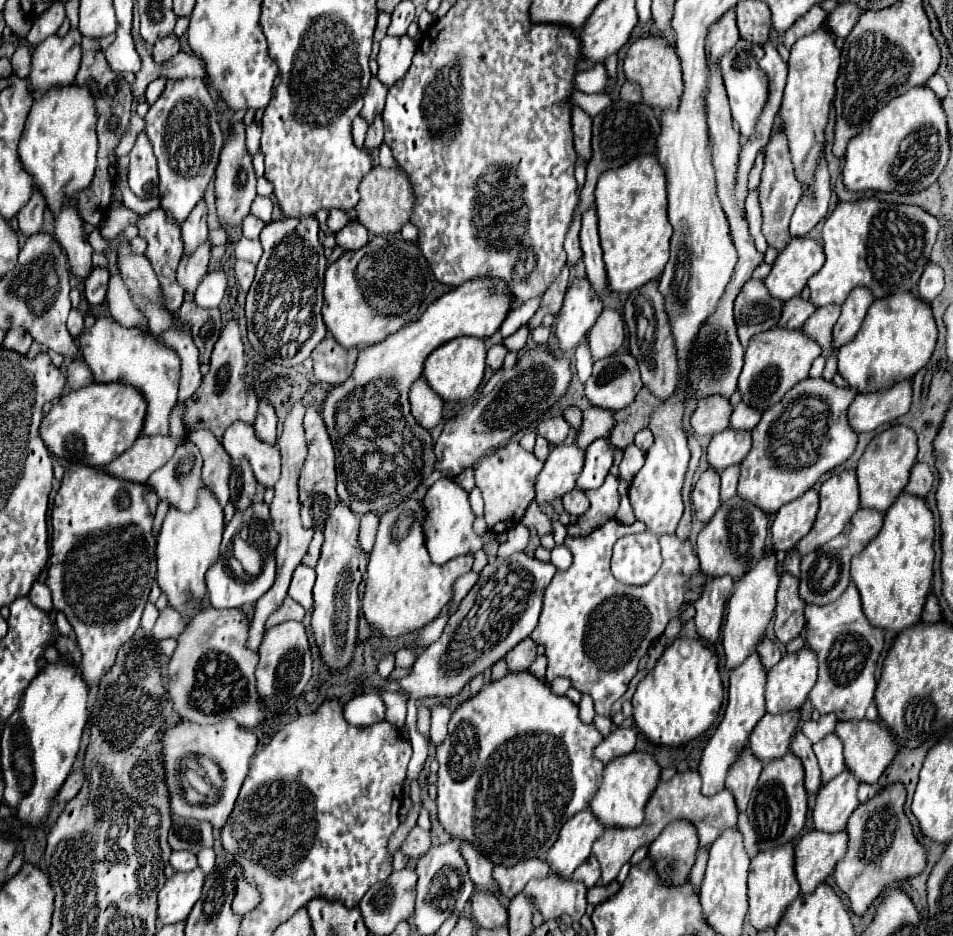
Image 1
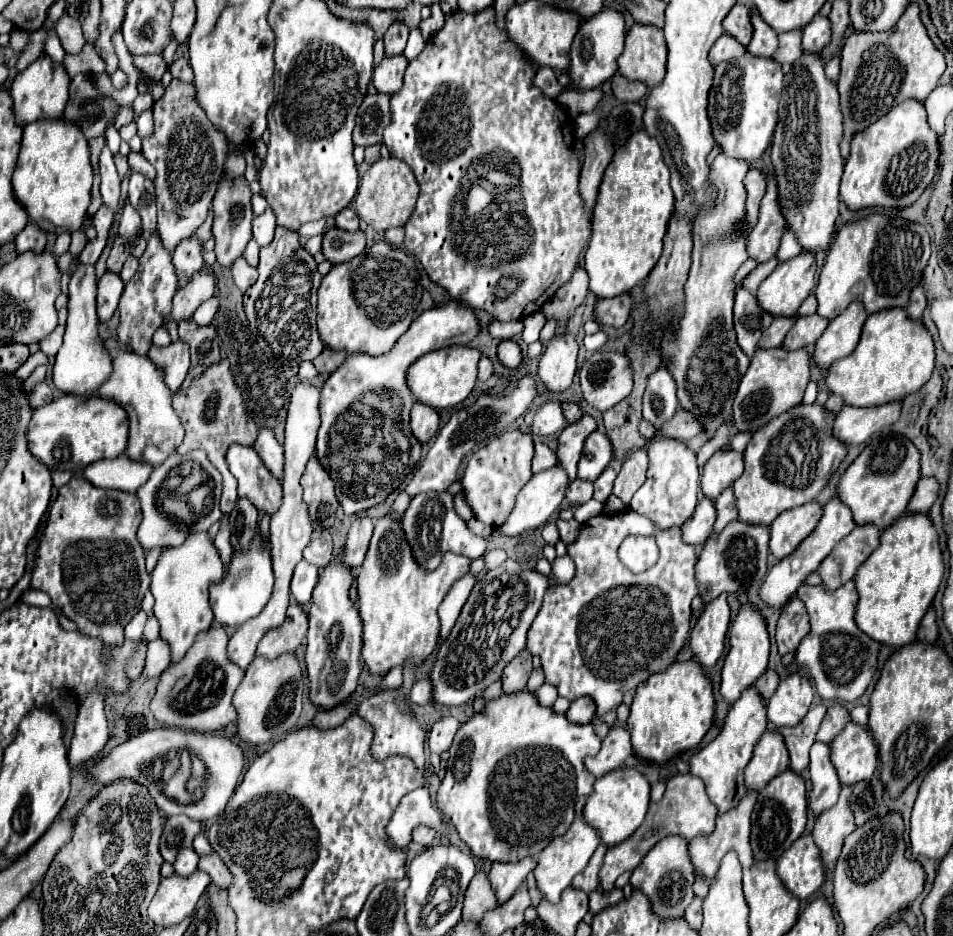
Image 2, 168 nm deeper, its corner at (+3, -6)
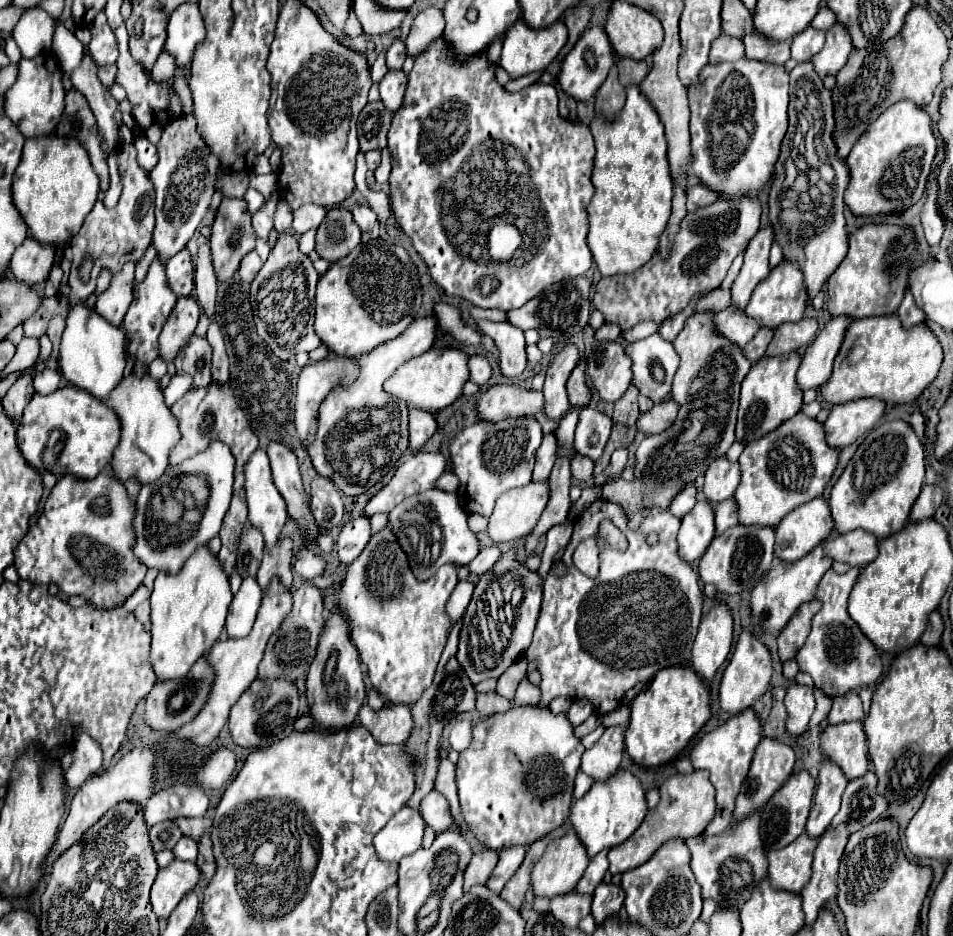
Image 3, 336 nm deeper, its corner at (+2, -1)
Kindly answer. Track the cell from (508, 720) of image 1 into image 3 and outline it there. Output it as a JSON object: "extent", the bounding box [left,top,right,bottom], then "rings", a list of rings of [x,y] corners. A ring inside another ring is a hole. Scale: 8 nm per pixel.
{"extent":[455,707,585,851],"rings":[[[511,707],[505,713],[495,713],[475,723],[473,741],[465,751],[459,753],[455,769],[455,783],[461,801],[465,831],[473,833],[481,845],[501,851],[513,845],[529,847],[553,829],[559,829],[563,823],[569,821],[571,815],[575,775],[579,771],[583,751],[585,747],[581,745],[581,739],[575,737],[573,725],[567,715],[553,715],[547,707]]]}

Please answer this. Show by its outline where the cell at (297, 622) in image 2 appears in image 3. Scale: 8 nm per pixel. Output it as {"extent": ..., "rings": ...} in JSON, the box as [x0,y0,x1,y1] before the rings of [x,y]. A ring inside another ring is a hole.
{"extent":[259,583,323,681],"rings":[[[303,583],[299,589],[293,591],[293,609],[283,625],[271,635],[265,655],[259,663],[259,677],[285,677],[297,681],[301,675],[307,673],[313,657],[319,633],[323,629],[323,597],[321,591],[313,583]]]}

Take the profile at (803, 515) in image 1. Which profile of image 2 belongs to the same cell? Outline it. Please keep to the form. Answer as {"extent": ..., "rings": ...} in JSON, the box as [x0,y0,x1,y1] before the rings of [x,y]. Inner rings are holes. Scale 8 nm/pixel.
{"extent":[770,502,822,560],"rings":[[[808,502],[798,508],[782,512],[772,524],[770,524],[770,552],[782,560],[788,554],[792,554],[798,544],[810,536],[810,532],[816,528],[816,524],[822,518],[822,506],[818,502]]]}

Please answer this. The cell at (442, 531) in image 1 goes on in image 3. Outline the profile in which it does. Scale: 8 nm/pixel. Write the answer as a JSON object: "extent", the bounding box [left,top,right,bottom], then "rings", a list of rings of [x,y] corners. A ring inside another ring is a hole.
{"extent":[389,489,479,581],"rings":[[[431,489],[413,497],[407,497],[389,513],[389,523],[399,539],[399,545],[407,553],[413,575],[419,581],[429,579],[441,565],[467,565],[479,553],[479,539],[467,527],[467,513],[459,507],[455,493]]]}

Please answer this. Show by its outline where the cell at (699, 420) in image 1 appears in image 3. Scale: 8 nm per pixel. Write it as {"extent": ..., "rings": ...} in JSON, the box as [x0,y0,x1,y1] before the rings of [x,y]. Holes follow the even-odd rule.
{"extent":[637,399,679,435],"rings":[[[673,399],[657,403],[657,405],[653,405],[653,409],[649,413],[639,417],[637,427],[639,427],[639,431],[643,431],[647,435],[655,435],[655,433],[671,427],[671,423],[675,423],[677,413],[679,413],[679,405]]]}

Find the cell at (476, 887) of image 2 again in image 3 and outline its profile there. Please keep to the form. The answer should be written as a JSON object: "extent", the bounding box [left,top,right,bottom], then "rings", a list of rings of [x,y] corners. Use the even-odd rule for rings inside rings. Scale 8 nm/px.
{"extent":[465,849,497,891],"rings":[[[483,849],[475,853],[465,871],[465,891],[469,891],[473,885],[487,885],[487,879],[491,877],[495,863],[497,863],[497,853],[493,849]]]}

